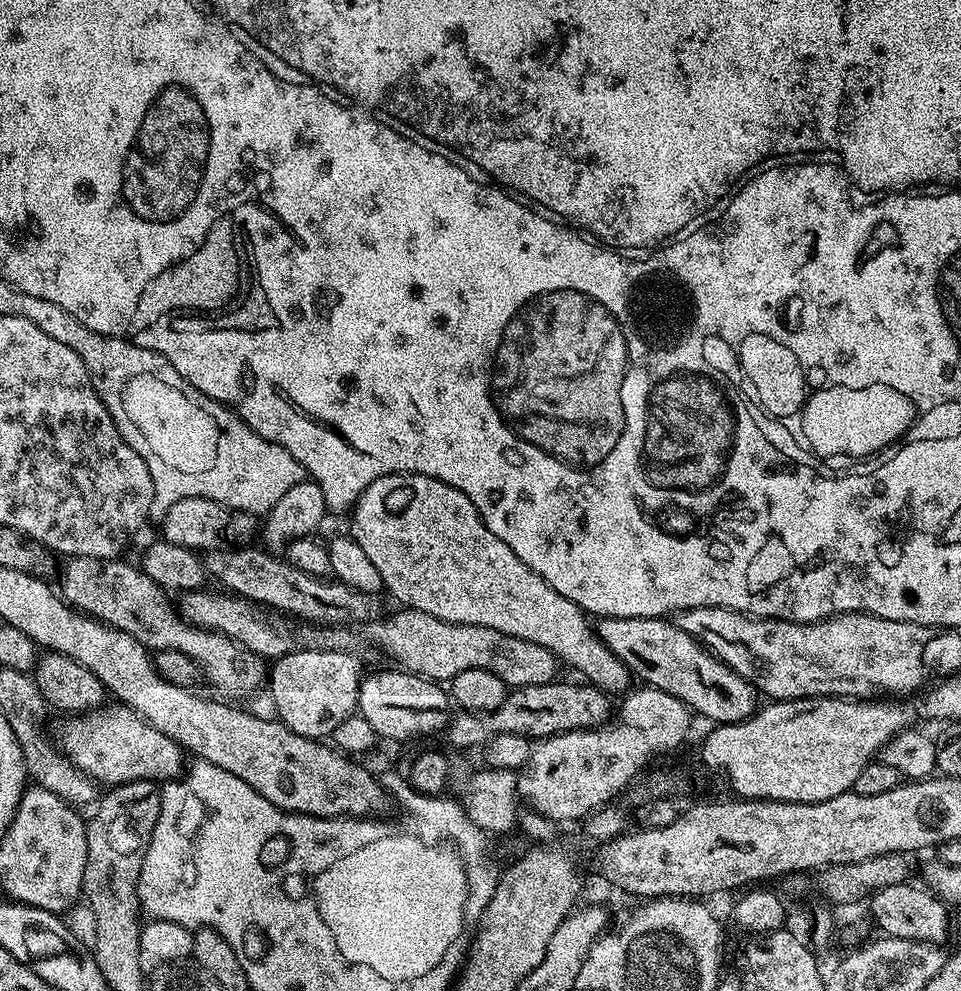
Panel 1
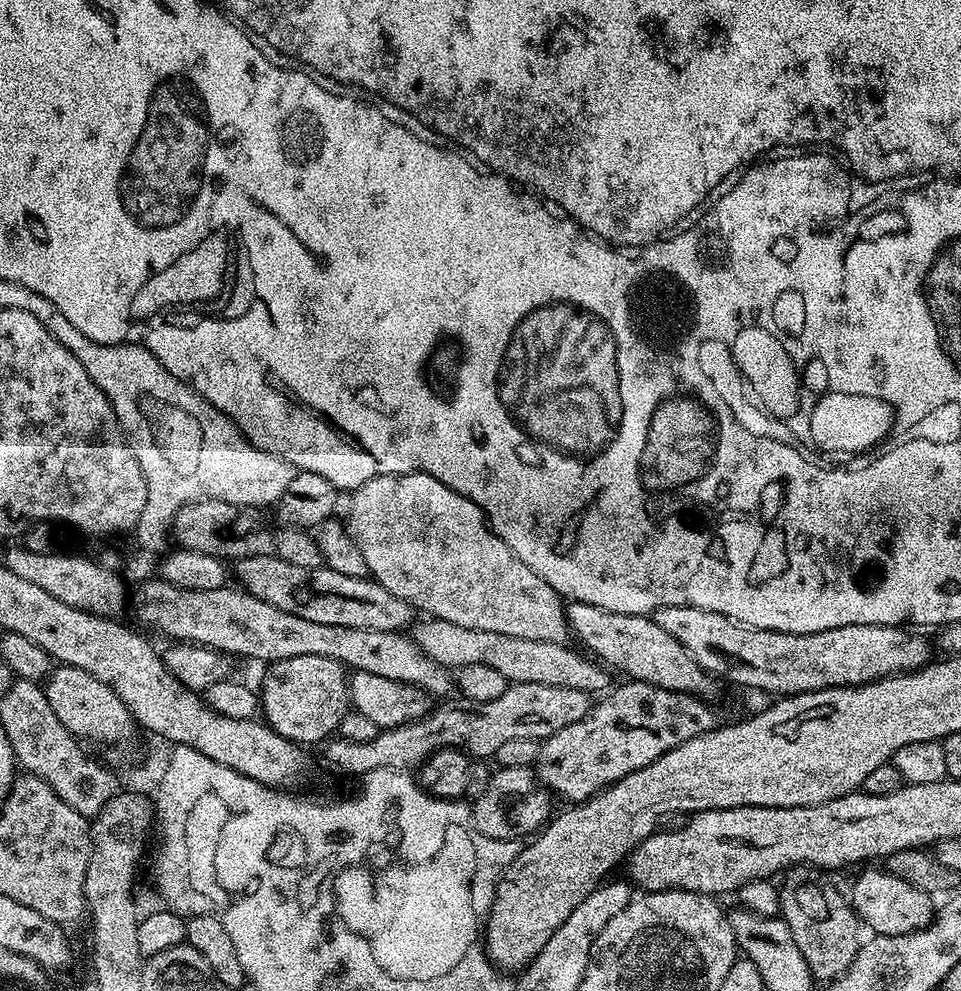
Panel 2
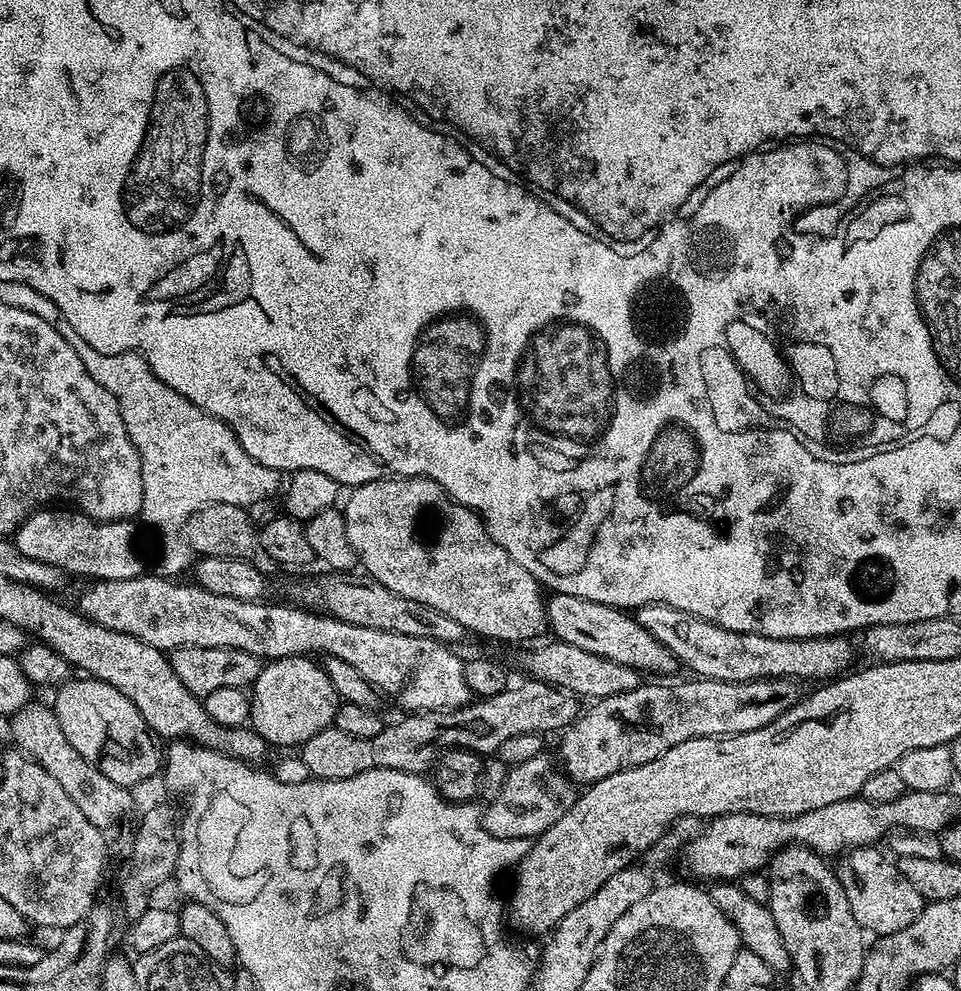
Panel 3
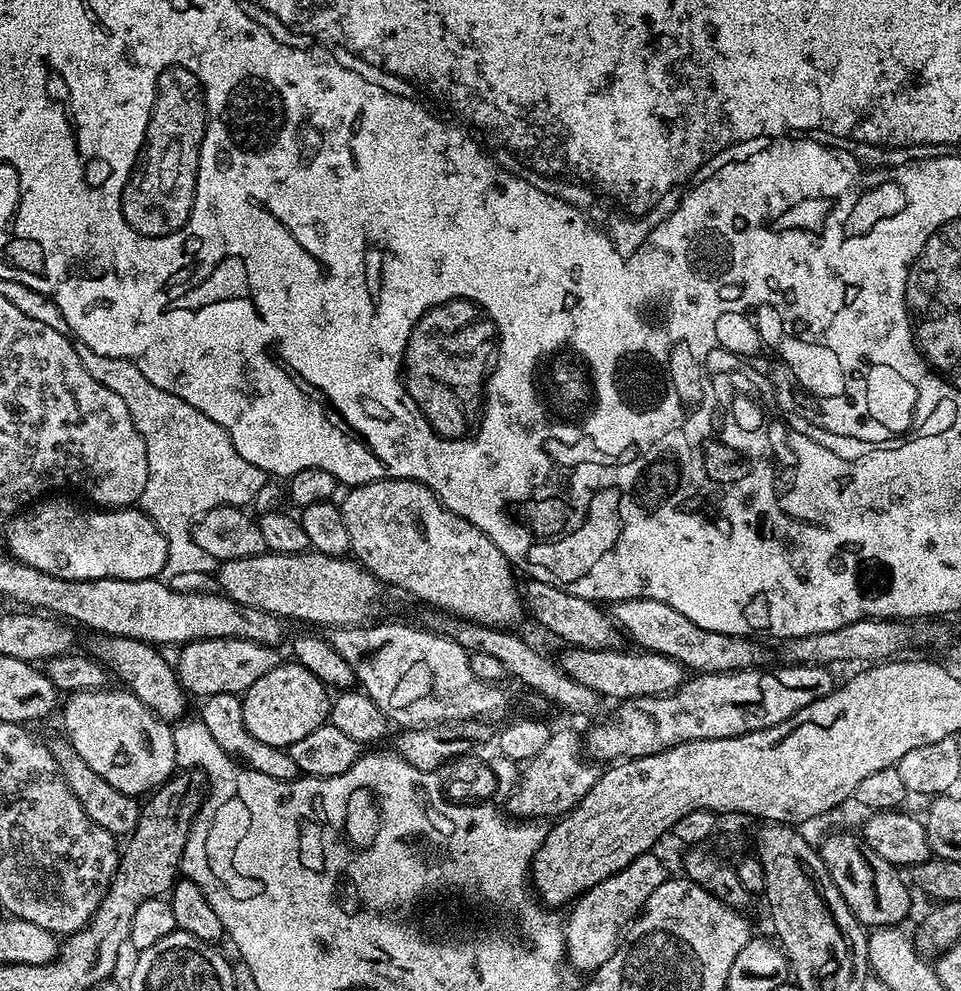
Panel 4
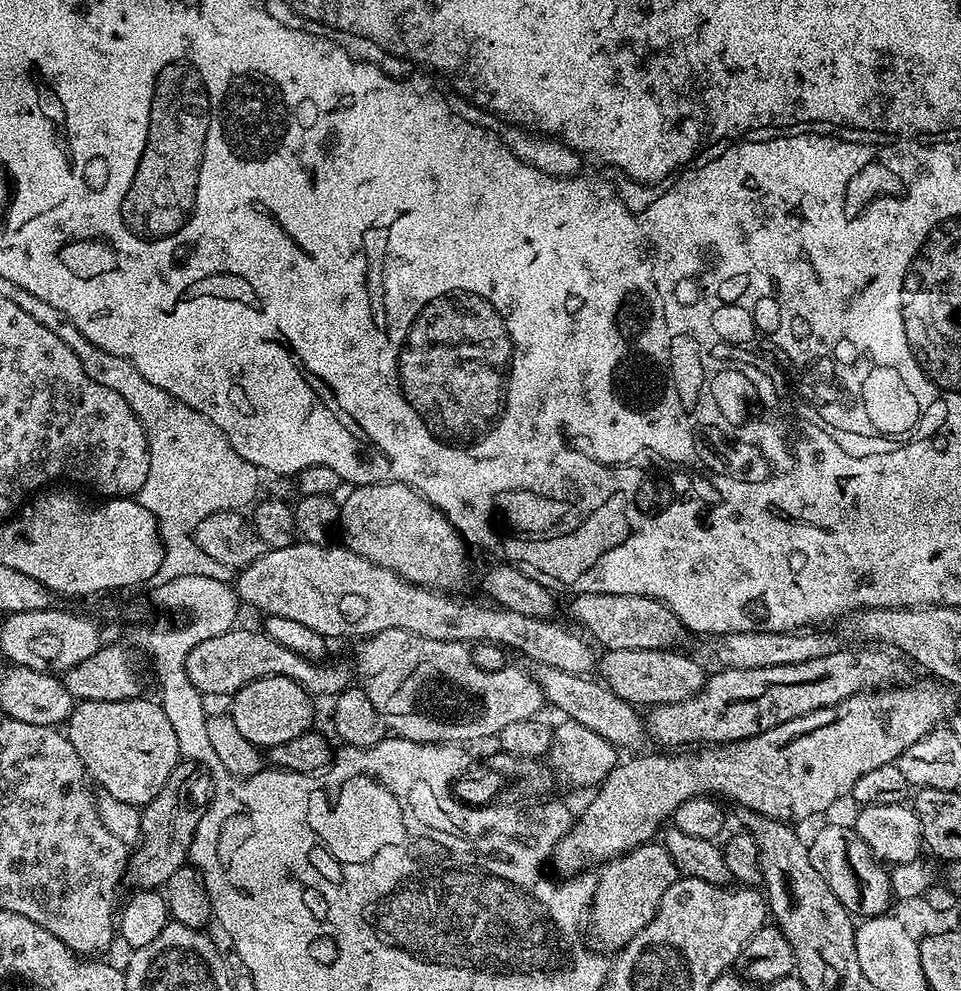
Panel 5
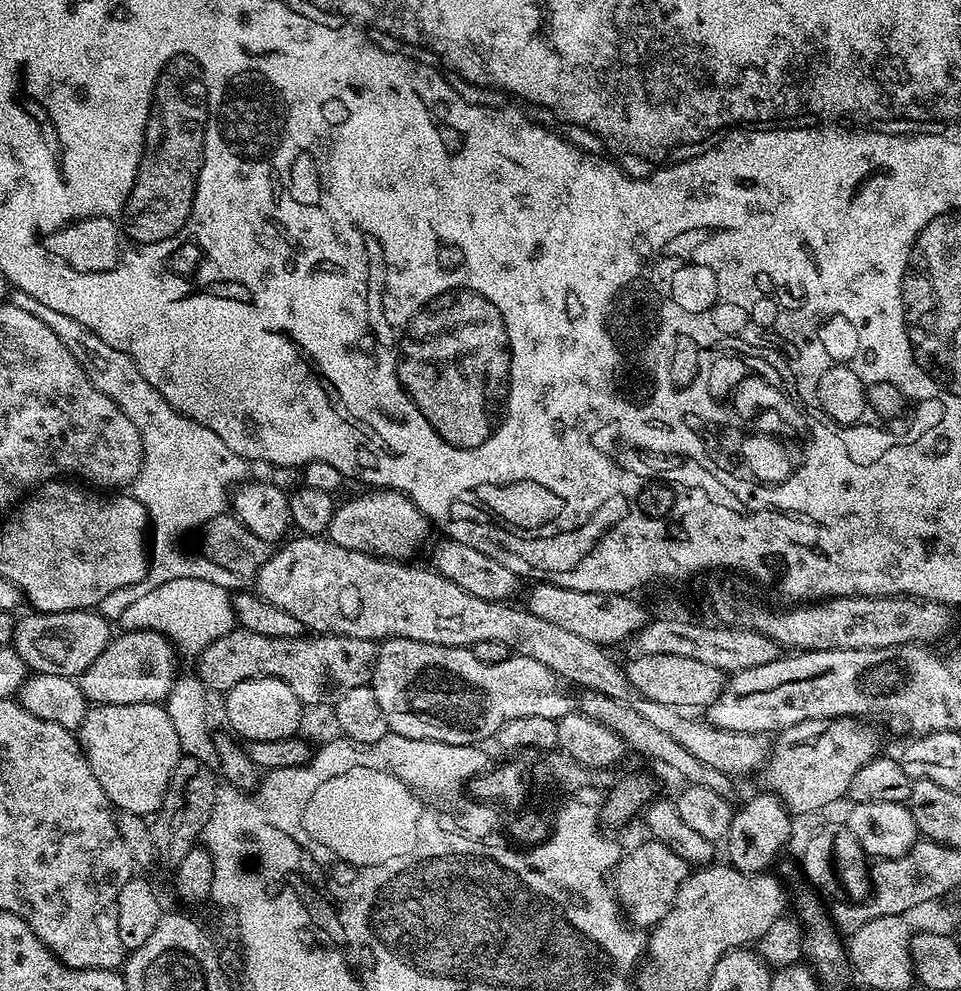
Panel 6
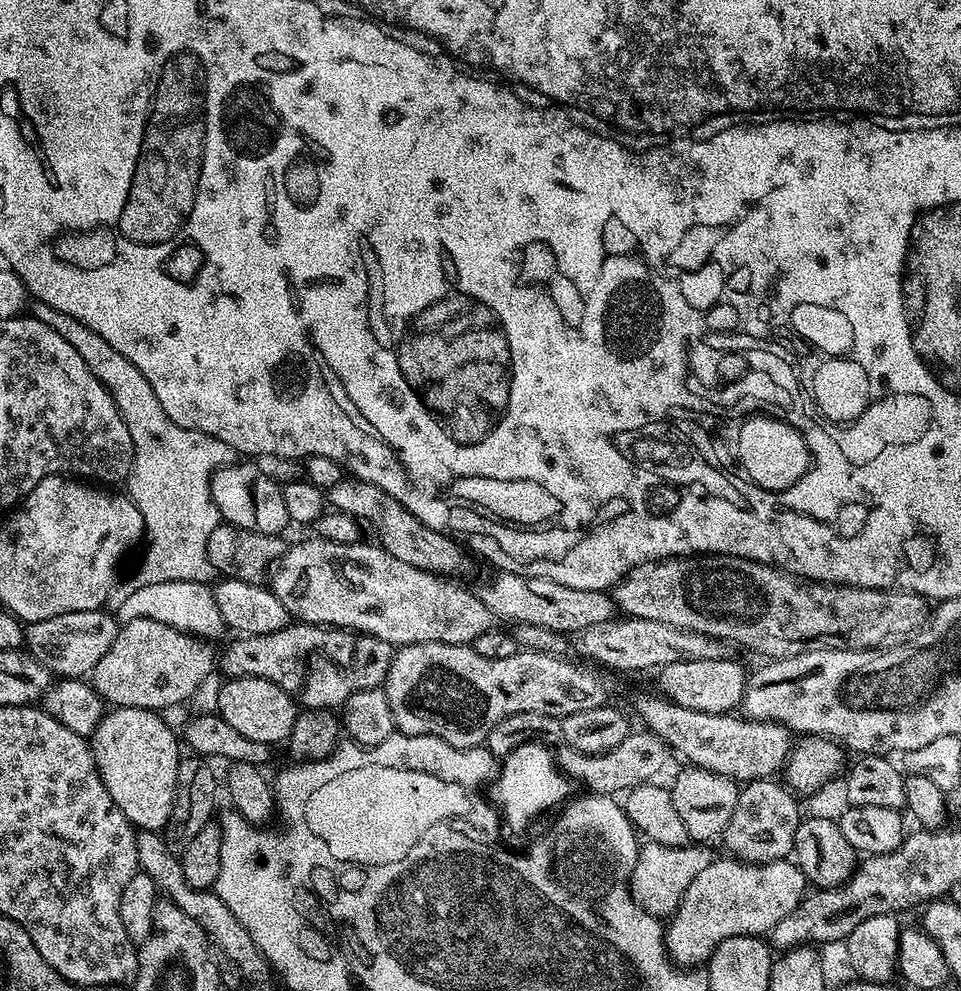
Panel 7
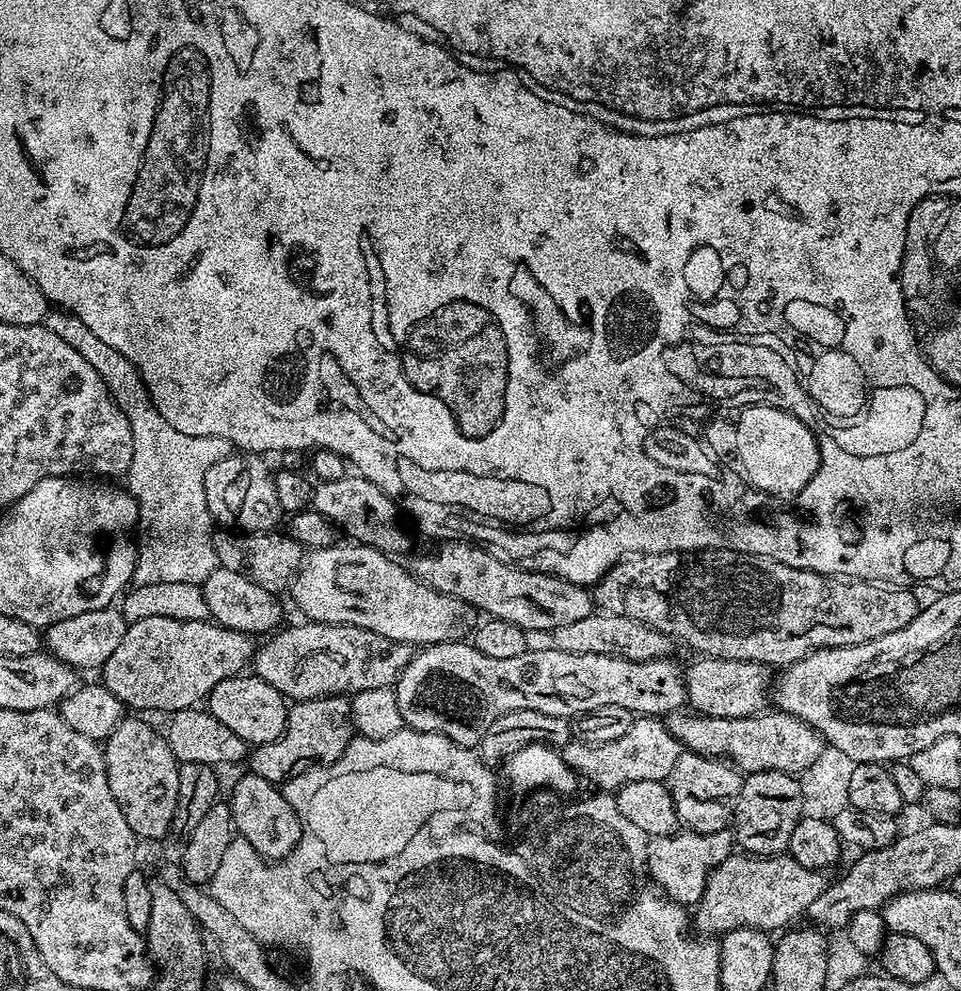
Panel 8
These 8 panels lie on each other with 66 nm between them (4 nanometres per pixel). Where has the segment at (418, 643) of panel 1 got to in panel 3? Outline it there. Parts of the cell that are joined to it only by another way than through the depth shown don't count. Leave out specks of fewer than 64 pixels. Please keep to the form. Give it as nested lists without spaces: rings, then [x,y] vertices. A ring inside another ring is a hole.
[[[553,639],[551,643],[521,654],[520,668],[531,679],[552,684],[556,688],[571,692],[577,698],[583,698],[585,701],[588,699],[588,702],[605,700],[614,694],[634,690],[642,682],[641,673],[635,668],[622,666],[619,662],[610,662],[610,658],[598,658],[598,654],[589,654],[587,650],[570,646],[561,640]]]

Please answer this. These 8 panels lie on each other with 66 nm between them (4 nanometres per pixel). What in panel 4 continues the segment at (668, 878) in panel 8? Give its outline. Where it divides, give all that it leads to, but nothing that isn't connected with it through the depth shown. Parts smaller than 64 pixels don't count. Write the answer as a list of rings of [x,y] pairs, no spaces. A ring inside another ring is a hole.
[[[656,854],[639,856],[630,862],[630,866],[598,882],[598,886],[579,897],[571,905],[572,913],[567,913],[564,922],[564,950],[567,963],[573,969],[576,967],[578,971],[584,972],[583,974],[591,974],[600,968],[602,962],[606,962],[610,954],[614,954],[626,925],[640,915],[650,894],[654,894],[654,890],[662,886],[665,878],[664,864]]]

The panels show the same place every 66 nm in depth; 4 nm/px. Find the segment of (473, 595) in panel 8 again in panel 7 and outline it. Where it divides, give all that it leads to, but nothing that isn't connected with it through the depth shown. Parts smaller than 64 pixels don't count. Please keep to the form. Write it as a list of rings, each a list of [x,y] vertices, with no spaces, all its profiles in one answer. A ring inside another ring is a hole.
[[[497,571],[493,580],[478,588],[482,602],[495,617],[514,620],[515,625],[529,624],[542,626],[551,632],[575,634],[598,622],[606,622],[617,615],[615,600],[607,591],[574,590],[574,586],[564,586],[549,578],[524,577],[522,574]]]

